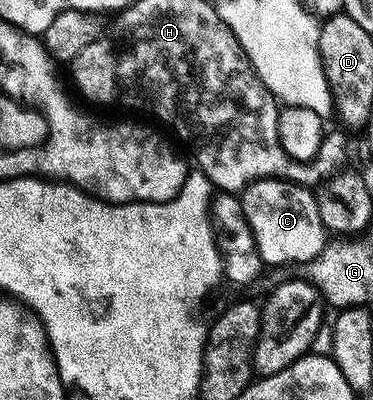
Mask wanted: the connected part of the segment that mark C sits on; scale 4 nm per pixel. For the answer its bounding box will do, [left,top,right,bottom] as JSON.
[239,177,326,267]

